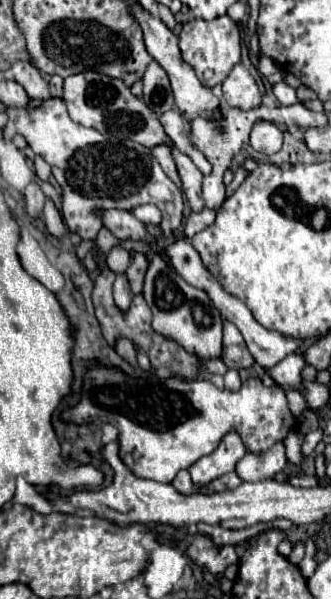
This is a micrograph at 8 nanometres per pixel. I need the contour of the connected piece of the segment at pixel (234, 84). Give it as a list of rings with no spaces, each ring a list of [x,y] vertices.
[[[238,63],[230,71],[230,75],[224,79],[222,91],[224,91],[224,99],[230,107],[248,111],[262,103],[262,93],[258,89],[254,77],[248,73],[248,69],[242,63]]]

